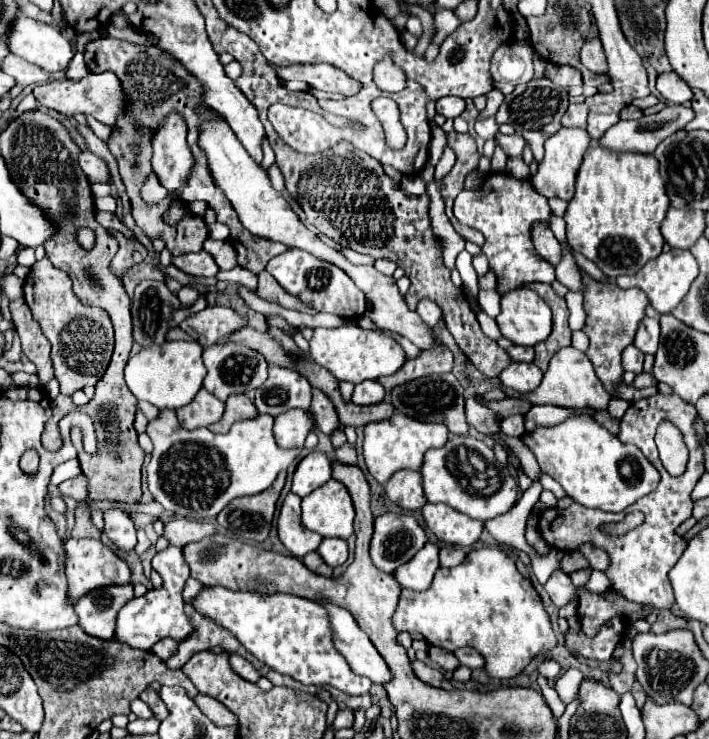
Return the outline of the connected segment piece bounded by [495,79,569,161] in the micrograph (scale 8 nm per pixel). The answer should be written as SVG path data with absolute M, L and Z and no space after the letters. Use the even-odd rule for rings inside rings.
M533 79L525 85L517 85L513 89L513 93L505 95L495 119L497 119L497 123L511 123L515 127L515 131L523 139L529 141L535 161L541 161L543 143L545 143L545 139L549 139L553 133L557 133L561 129L561 117L565 115L567 107L569 107L569 97L567 97L565 87L559 87L559 85L551 83L549 79Z

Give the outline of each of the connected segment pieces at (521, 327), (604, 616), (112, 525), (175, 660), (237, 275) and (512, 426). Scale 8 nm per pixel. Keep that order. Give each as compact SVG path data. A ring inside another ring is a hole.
M515 289L501 297L501 313L495 317L499 331L513 345L535 347L551 333L551 309L531 289Z
M581 569L569 575L579 593L577 615L579 615L579 621L587 637L595 637L599 633L599 627L603 627L603 623L609 623L609 619L613 619L615 615L628 617L633 611L653 609L653 606L650 605L631 603L611 591L603 595L595 595L587 591L585 585L589 581L589 575L591 575L591 569Z
M123 509L105 511L105 533L117 547L125 551L131 551L137 543L133 521Z
M185 605L185 613L191 615L191 621L195 625L195 633L191 635L191 639L187 641L181 641L179 643L179 651L167 659L167 665L173 667L173 669L181 669L187 659L193 655L193 653L199 653L201 649L209 649L209 647L223 647L223 649L229 649L229 651L235 651L237 655L241 655L251 661L259 671L261 675L267 675L268 679L273 685L283 685L283 687L293 687L293 689L299 689L299 691L307 691L307 693L313 693L317 695L323 687L311 687L311 685L301 685L299 681L283 675L276 671L271 671L271 667L267 667L265 663L258 661L253 655L245 651L239 643L239 639L235 639L235 635L231 635L231 631L223 631L217 623L209 621L207 617L199 615L191 605Z
M236 266L236 268L229 271L219 271L215 278L218 281L237 280L239 283L242 283L242 285L246 286L253 292L255 292L257 289L257 276L241 266Z
M511 415L511 417L505 417L501 421L501 433L509 435L509 437L521 437L525 433L525 417L523 415Z

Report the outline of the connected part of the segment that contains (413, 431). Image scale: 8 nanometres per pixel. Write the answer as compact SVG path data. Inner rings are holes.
M393 415L393 421L385 419L379 423L369 423L365 427L365 463L369 473L383 485L399 469L421 469L425 451L431 447L443 447L445 443L447 427L443 427L443 423L421 423L405 415Z

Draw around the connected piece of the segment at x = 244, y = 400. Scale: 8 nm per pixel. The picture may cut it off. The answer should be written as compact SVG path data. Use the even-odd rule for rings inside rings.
M231 395L227 399L227 407L225 407L225 415L221 417L221 421L209 425L209 429L213 433L227 433L229 427L239 421L239 419L251 419L255 417L257 411L255 411L255 405L253 401L247 397L247 395Z

